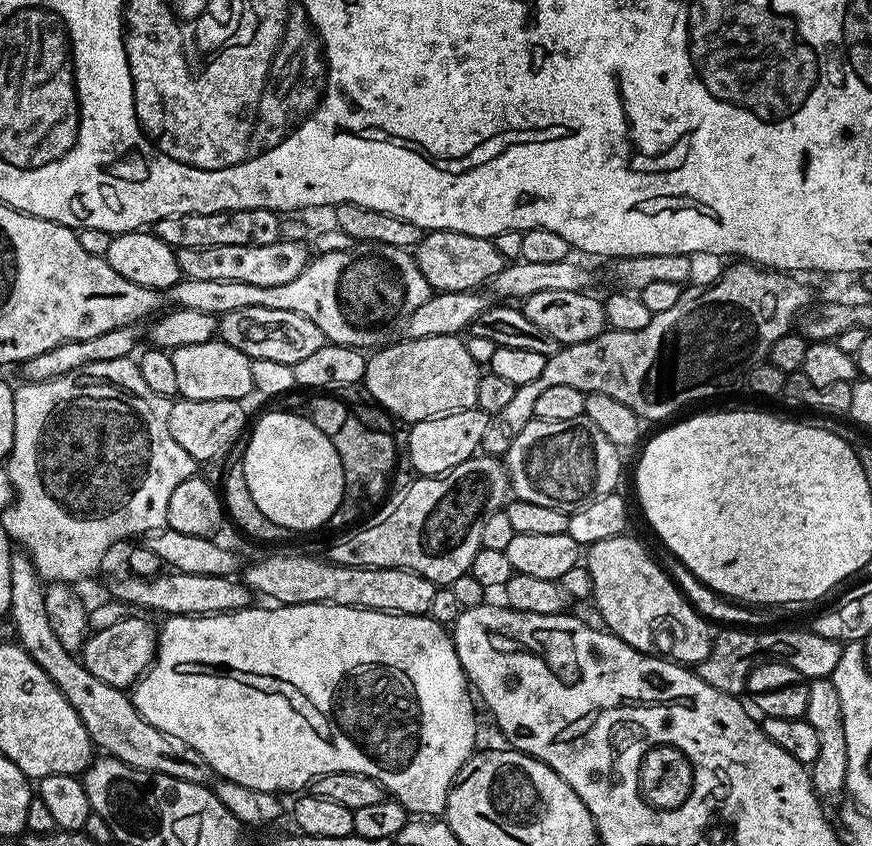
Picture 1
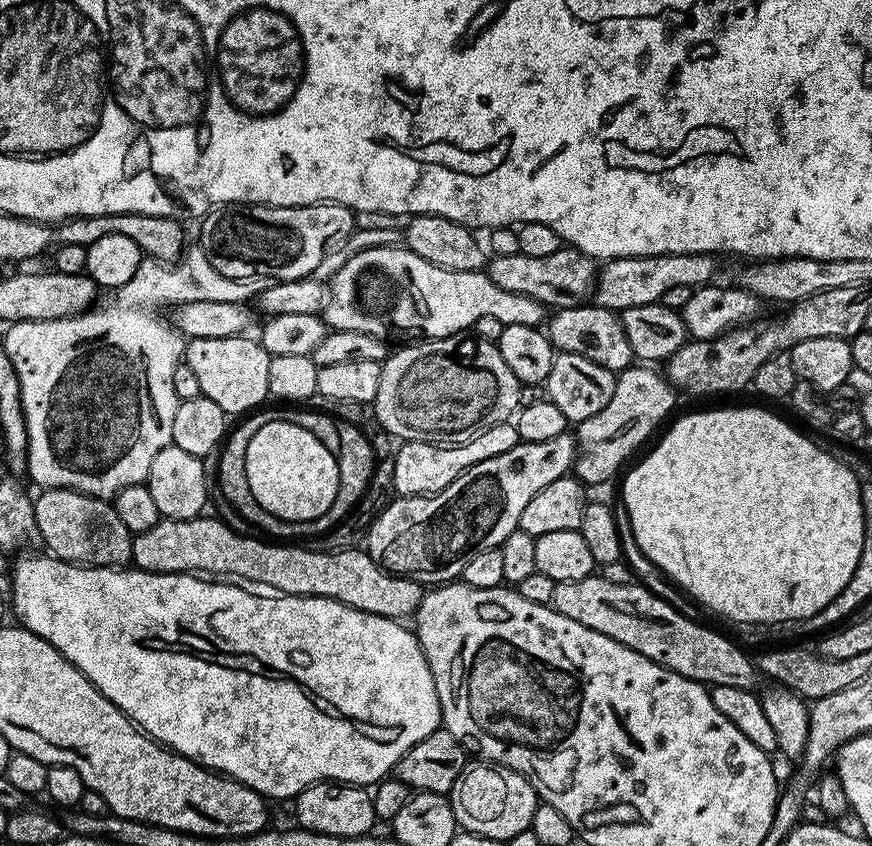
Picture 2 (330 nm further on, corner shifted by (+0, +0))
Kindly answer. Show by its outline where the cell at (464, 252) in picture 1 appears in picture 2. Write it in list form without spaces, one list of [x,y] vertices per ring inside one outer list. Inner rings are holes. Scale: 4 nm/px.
[[[561,246],[547,258],[526,258],[526,254],[506,254],[492,256],[487,261],[488,277],[502,290],[510,290],[510,294],[526,294],[540,304],[553,309],[578,307],[593,295],[598,275],[597,261],[585,252],[571,246]]]

